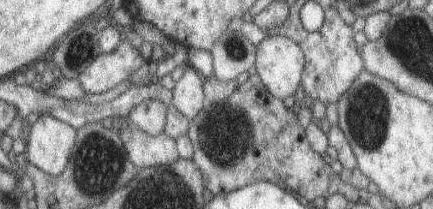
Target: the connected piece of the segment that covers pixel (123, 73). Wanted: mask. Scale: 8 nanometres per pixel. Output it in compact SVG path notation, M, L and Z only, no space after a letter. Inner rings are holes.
M123 41L115 53L103 53L79 79L87 93L121 89L145 63L149 63L149 59L145 59L135 45Z

